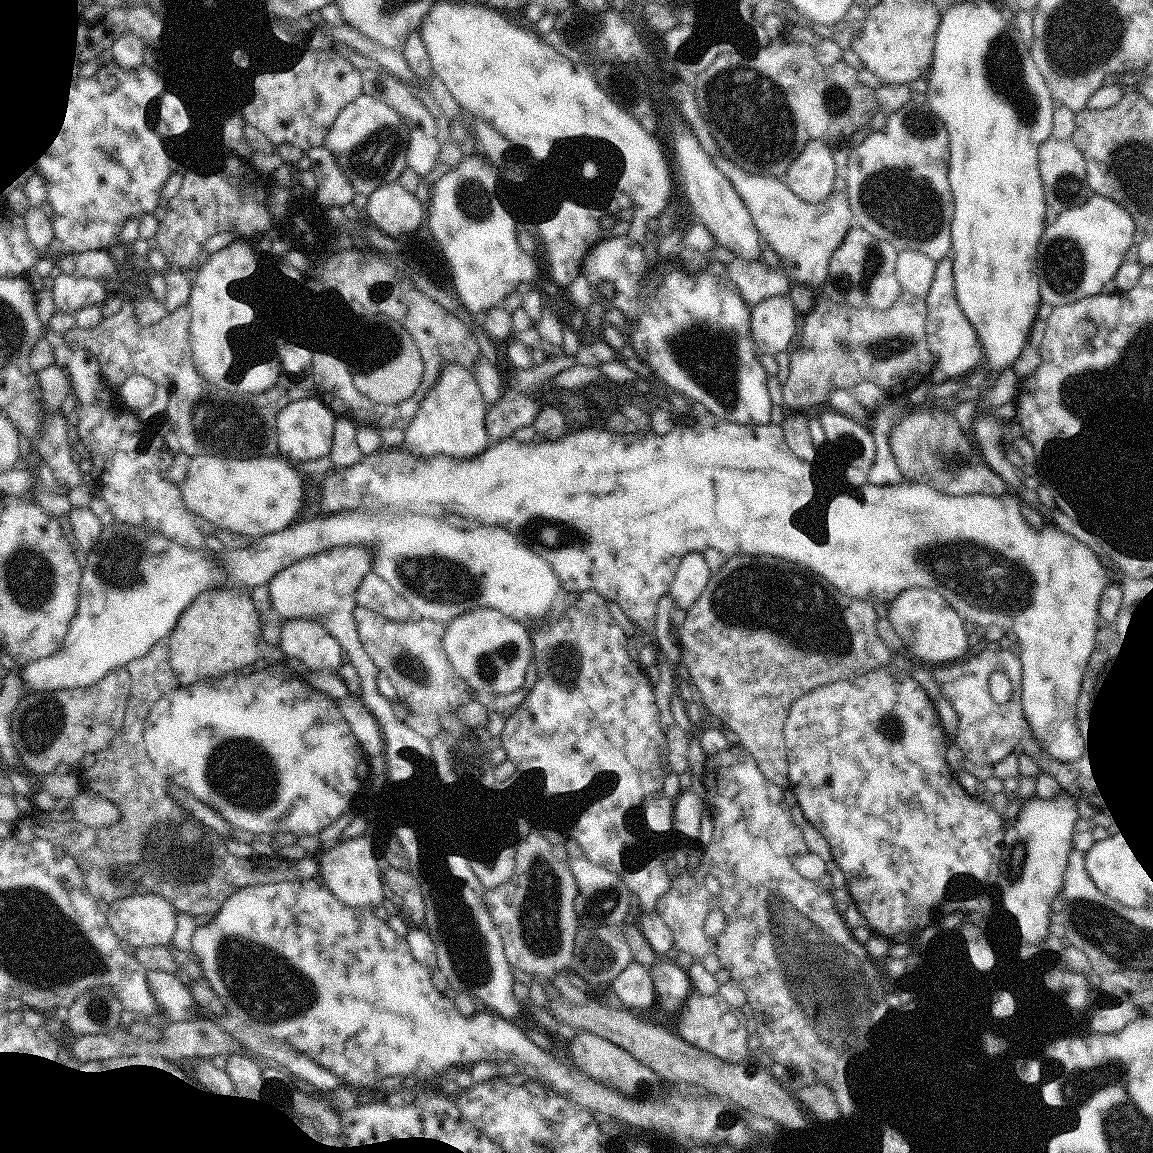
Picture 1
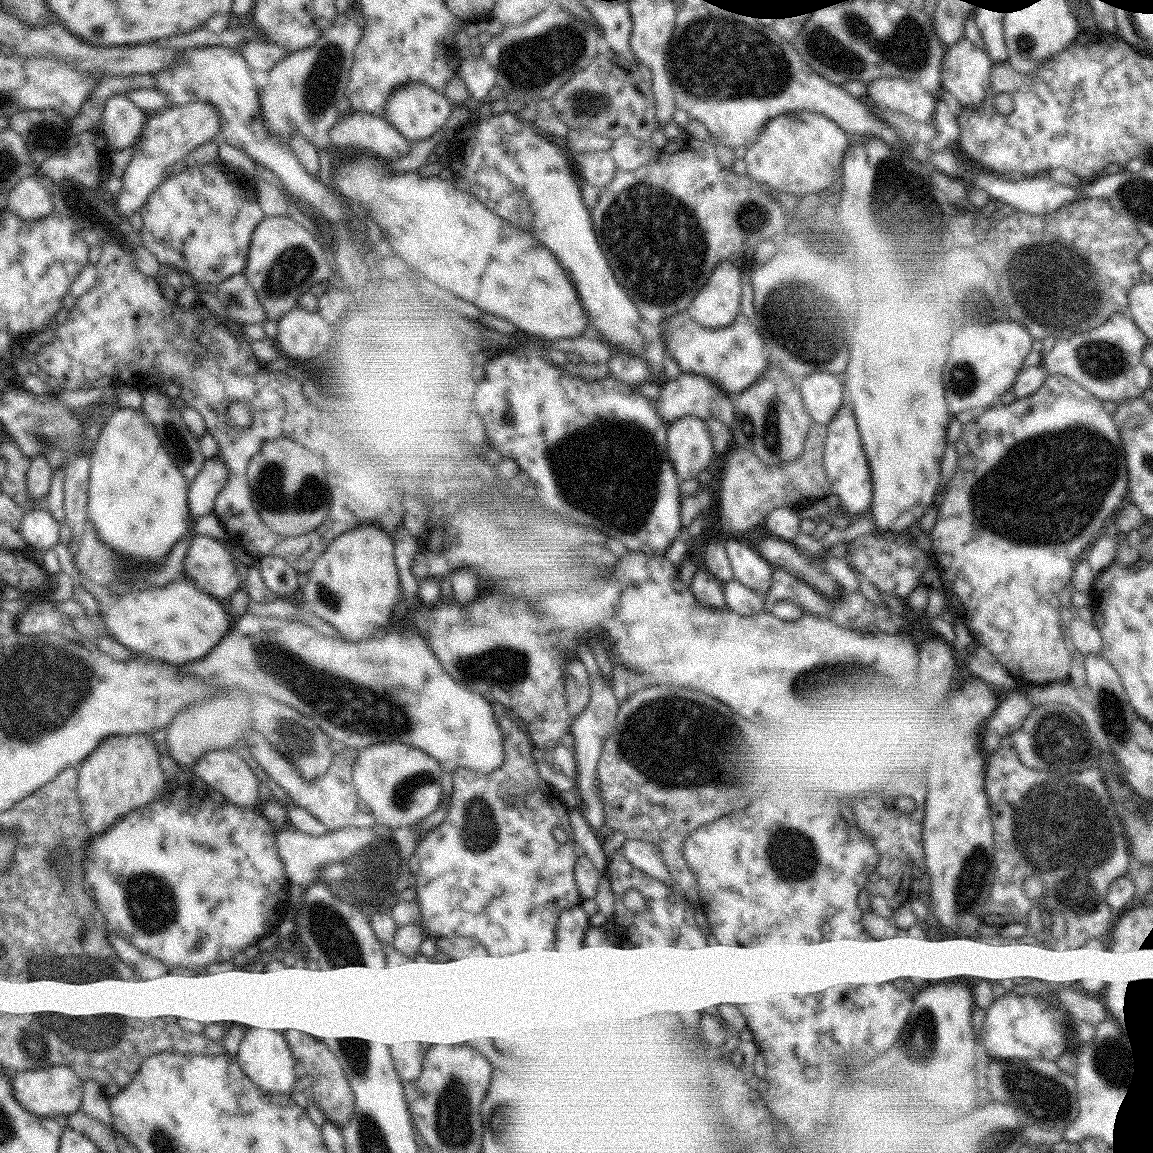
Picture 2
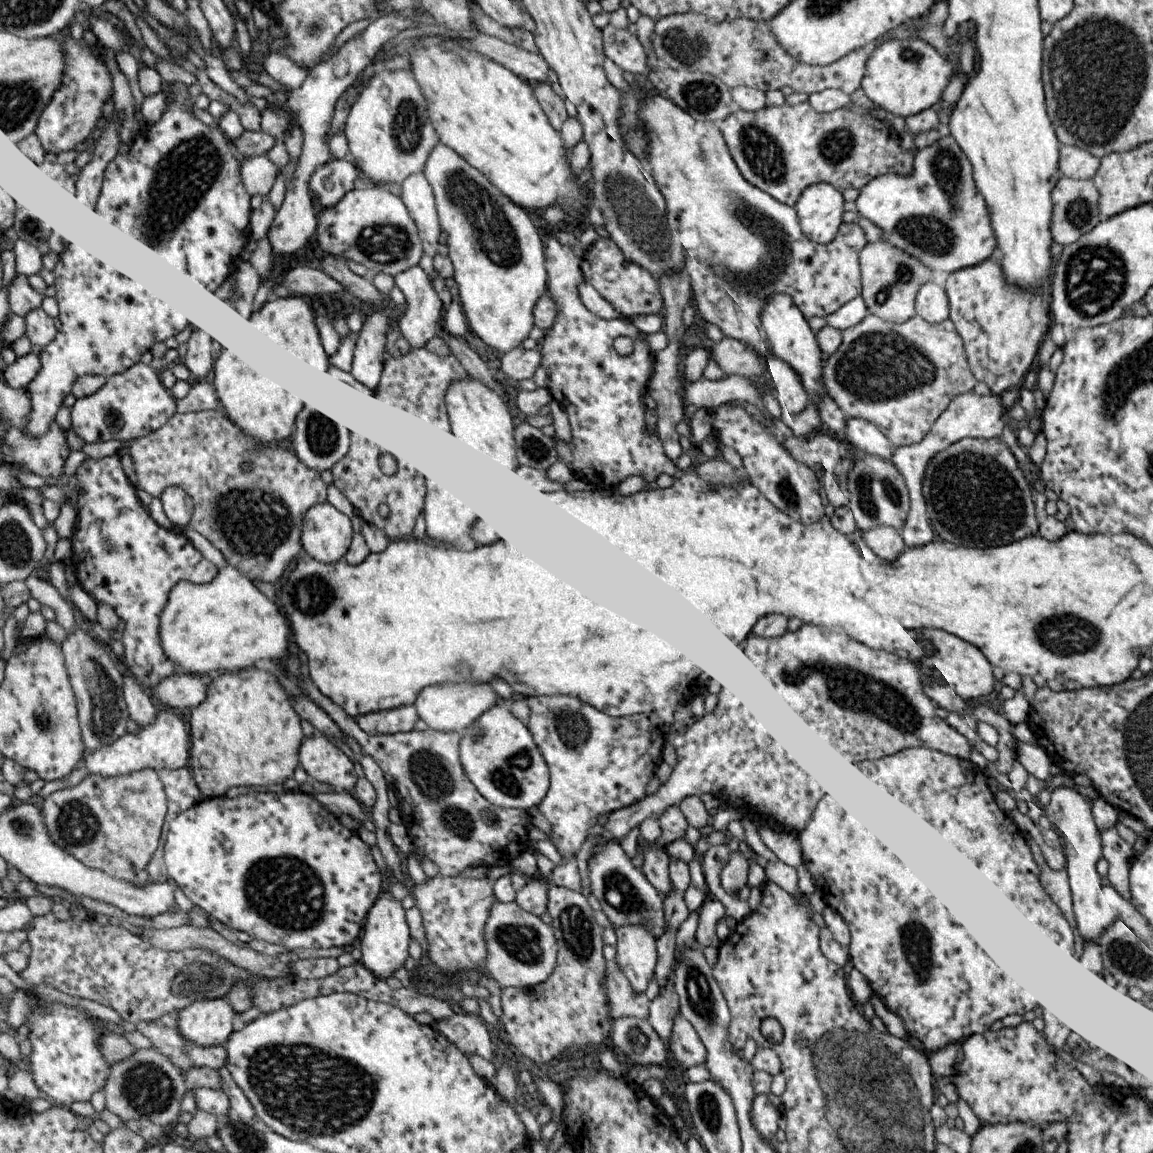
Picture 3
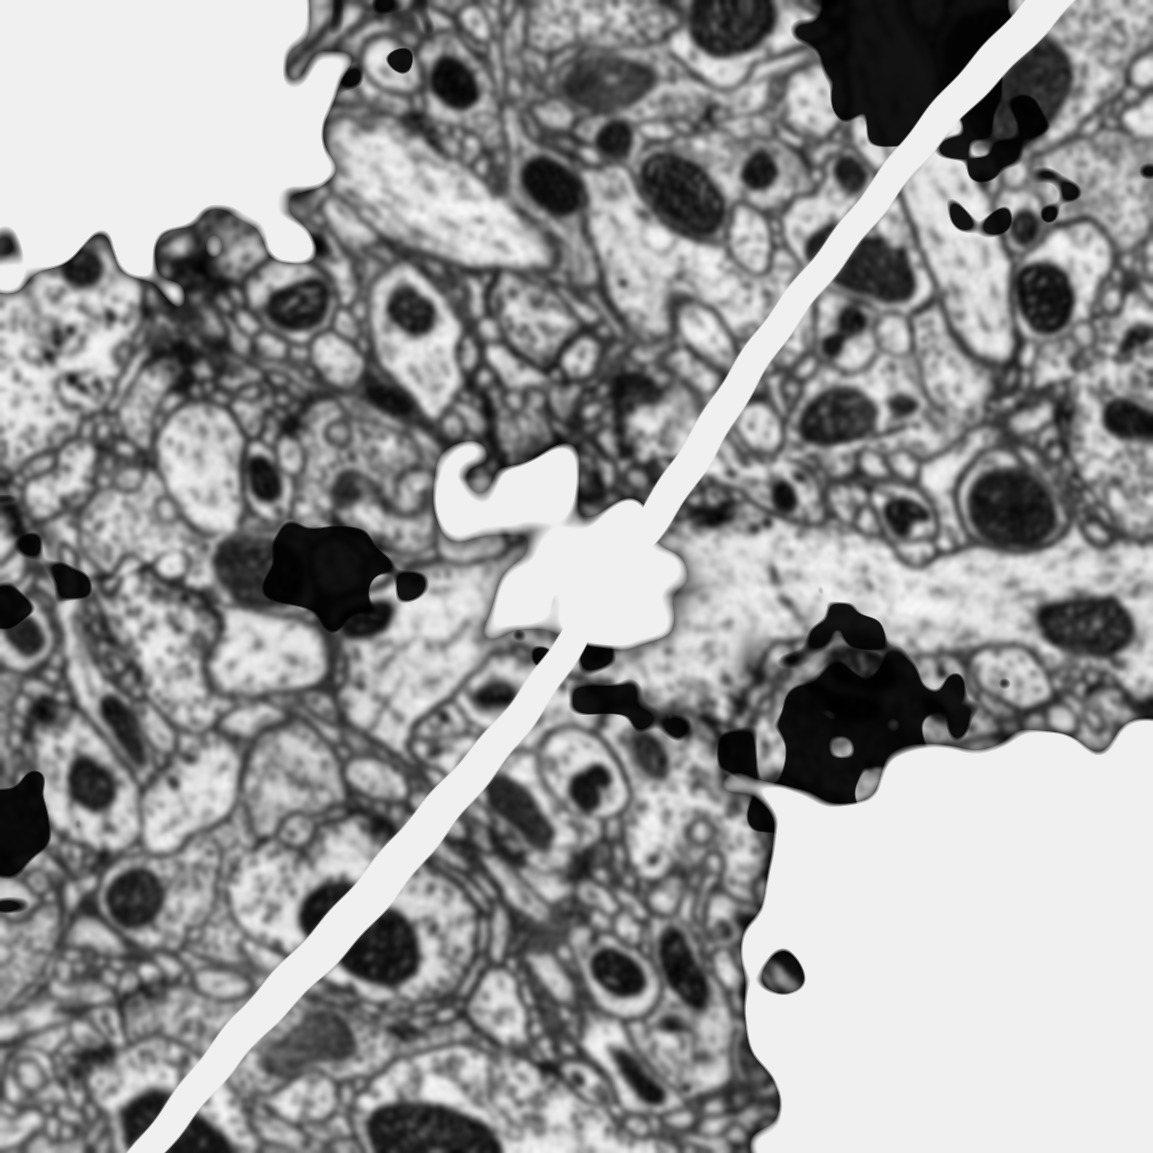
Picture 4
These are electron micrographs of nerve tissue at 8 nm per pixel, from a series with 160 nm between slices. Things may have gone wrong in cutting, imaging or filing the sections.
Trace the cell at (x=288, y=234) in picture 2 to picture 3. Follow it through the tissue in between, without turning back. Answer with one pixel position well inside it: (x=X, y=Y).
(x=371, y=226)

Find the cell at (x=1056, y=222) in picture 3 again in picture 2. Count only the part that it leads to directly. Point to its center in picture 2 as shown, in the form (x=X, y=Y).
(x=974, y=299)

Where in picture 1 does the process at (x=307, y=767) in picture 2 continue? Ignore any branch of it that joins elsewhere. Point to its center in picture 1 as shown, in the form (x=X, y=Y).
(x=373, y=593)

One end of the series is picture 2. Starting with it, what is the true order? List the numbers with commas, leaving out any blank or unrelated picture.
2, 1, 4, 3

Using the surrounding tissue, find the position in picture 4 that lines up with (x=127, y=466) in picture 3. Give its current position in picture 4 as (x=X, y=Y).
(x=85, y=543)

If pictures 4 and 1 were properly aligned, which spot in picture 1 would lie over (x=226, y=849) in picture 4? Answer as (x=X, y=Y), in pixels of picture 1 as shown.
(x=147, y=683)

